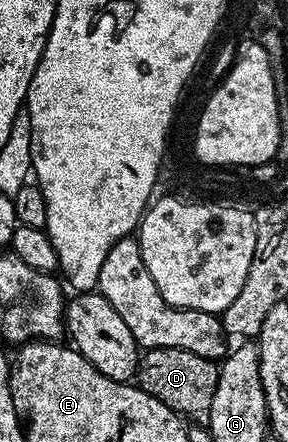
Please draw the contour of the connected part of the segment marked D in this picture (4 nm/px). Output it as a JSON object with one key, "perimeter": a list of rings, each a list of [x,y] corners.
{"perimeter":[[[175,347],[147,349],[140,354],[135,384],[182,418],[205,423],[211,415],[211,399],[215,399],[218,368],[218,362],[203,359],[203,355],[191,355],[191,351]]]}

